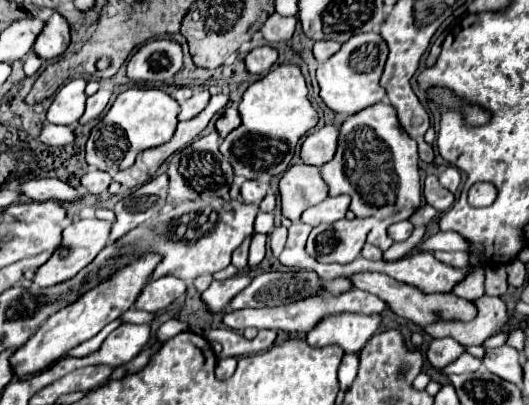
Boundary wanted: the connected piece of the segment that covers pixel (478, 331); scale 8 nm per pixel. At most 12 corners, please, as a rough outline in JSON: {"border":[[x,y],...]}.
{"border":[[483,296],[471,322],[437,322],[425,328],[433,338],[463,346],[483,344],[505,332],[501,298]]}

